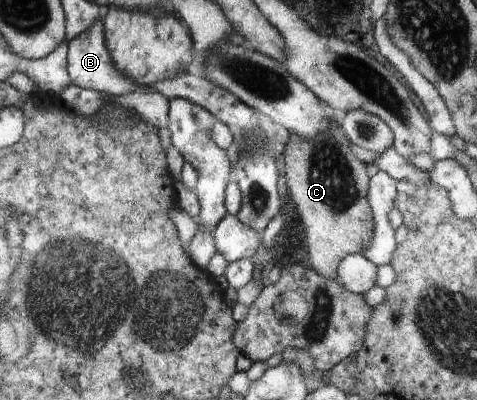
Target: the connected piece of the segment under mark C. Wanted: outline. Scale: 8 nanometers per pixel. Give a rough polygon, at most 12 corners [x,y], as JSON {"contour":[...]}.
{"contour":[[331,122],[280,171],[309,266],[337,280],[372,237],[365,165]]}

